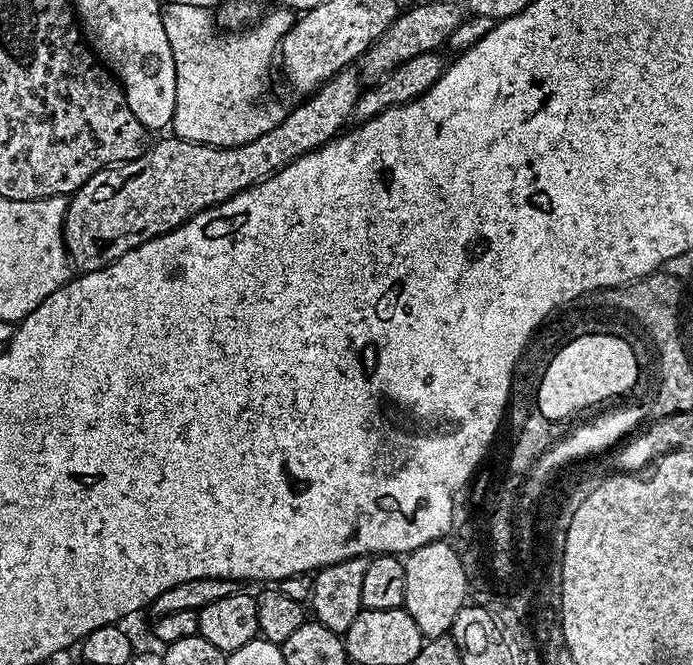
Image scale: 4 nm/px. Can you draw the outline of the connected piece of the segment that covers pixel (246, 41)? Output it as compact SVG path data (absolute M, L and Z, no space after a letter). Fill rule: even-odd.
M168 2L162 8L162 26L166 26L166 38L170 38L170 50L174 54L176 67L176 105L170 128L175 139L189 140L199 144L209 144L215 148L233 148L246 142L254 142L266 130L274 130L282 122L286 108L276 100L260 100L264 96L264 79L268 76L281 40L292 29L294 16L289 9L280 6L277 12L268 12L259 17L258 22L243 30L232 30L226 36L207 8L198 6L178 6Z

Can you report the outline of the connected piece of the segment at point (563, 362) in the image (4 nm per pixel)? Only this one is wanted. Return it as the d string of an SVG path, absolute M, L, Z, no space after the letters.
M602 332L597 336L588 336L588 340L577 339L572 348L564 348L564 352L556 356L556 363L549 368L544 380L540 396L544 412L567 421L583 408L592 408L603 400L612 400L630 391L640 376L640 364L636 361L636 352L630 341L623 336Z

